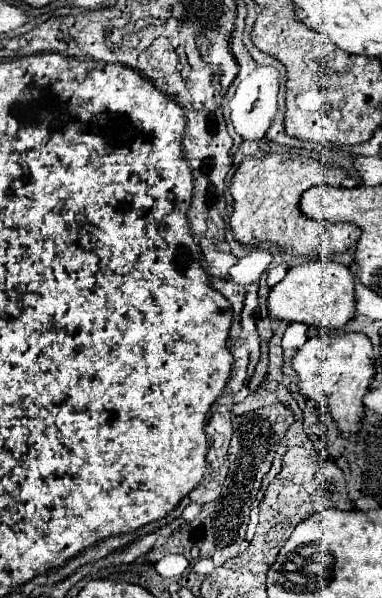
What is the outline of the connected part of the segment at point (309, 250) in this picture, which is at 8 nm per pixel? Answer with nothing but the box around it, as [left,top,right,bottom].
[229,154,361,258]

